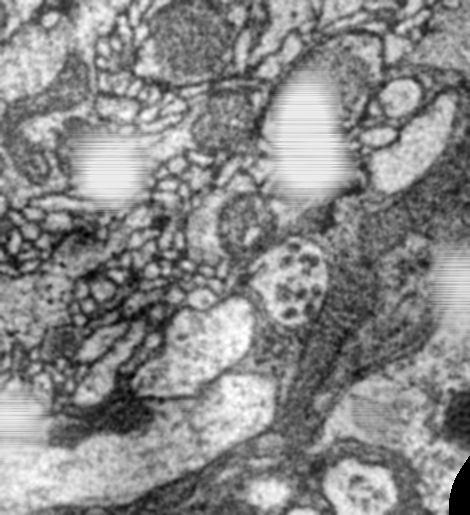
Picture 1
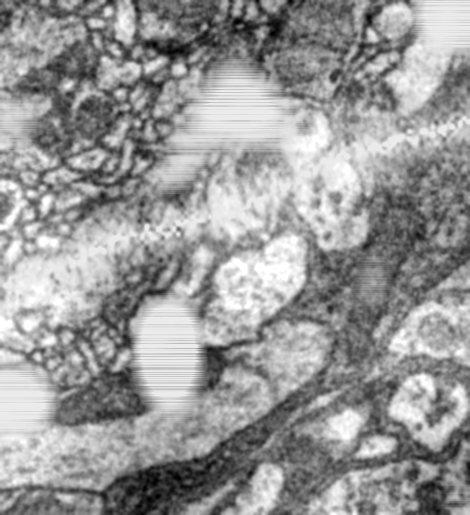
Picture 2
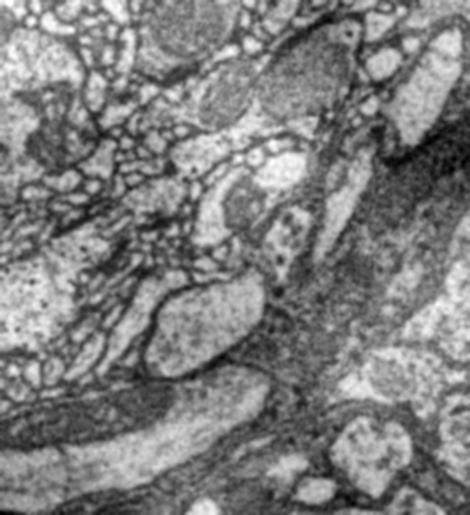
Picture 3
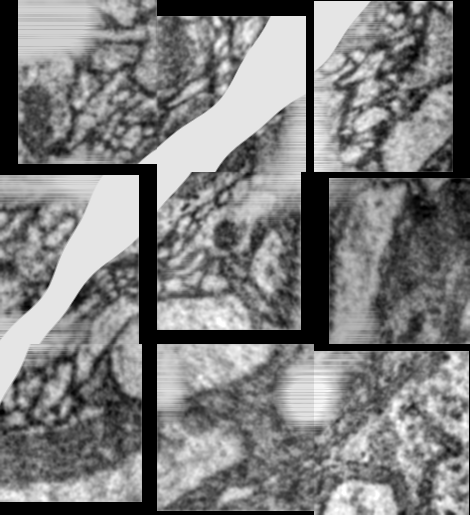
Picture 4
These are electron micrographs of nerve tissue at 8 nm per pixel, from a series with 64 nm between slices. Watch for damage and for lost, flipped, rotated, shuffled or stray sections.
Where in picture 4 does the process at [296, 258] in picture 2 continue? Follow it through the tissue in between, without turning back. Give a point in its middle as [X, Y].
[170, 348]

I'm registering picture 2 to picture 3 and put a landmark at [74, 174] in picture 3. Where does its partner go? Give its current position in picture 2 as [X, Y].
[89, 154]

